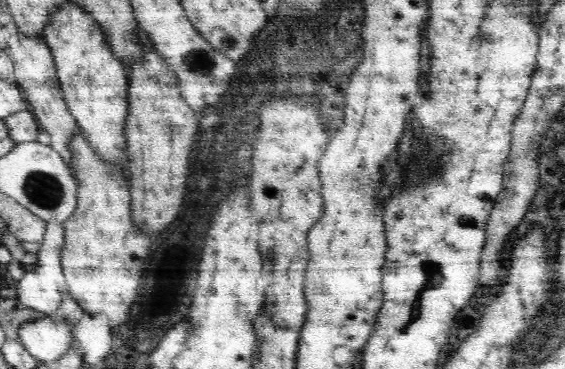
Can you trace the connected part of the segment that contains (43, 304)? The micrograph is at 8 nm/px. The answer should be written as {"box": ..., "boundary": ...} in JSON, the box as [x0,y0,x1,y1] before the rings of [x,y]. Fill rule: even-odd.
{"box":[17,222,72,315],"boundary":[[[46,222],[46,232],[39,251],[35,254],[36,262],[32,272],[25,272],[17,284],[17,308],[30,308],[52,315],[59,310],[60,302],[67,294],[72,300],[72,293],[66,285],[66,278],[61,265],[62,246],[65,244],[65,225],[57,222]]]}

